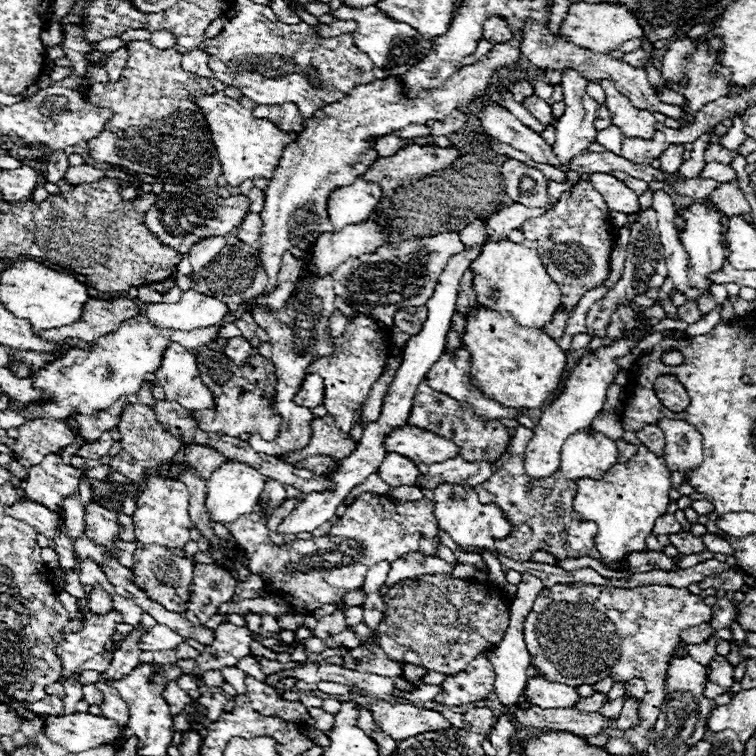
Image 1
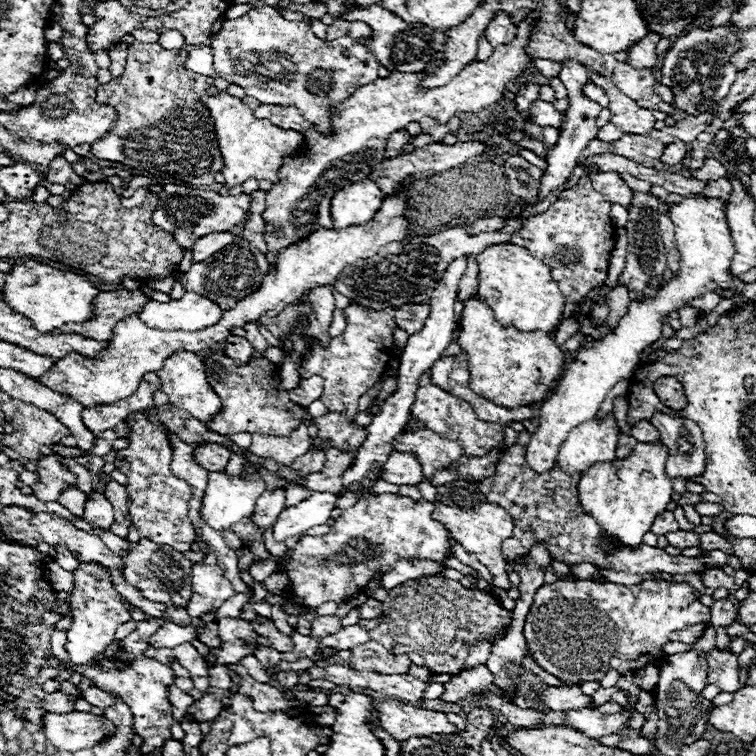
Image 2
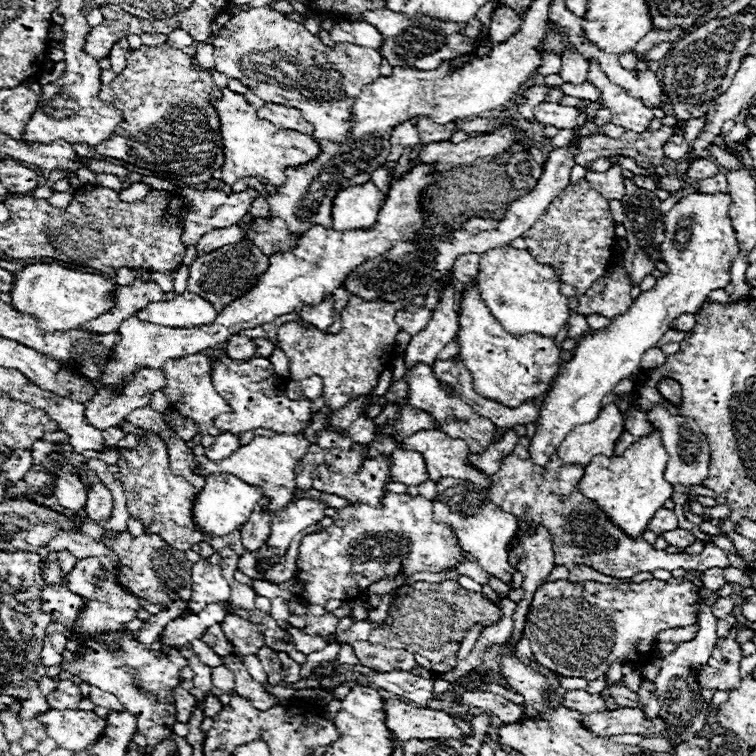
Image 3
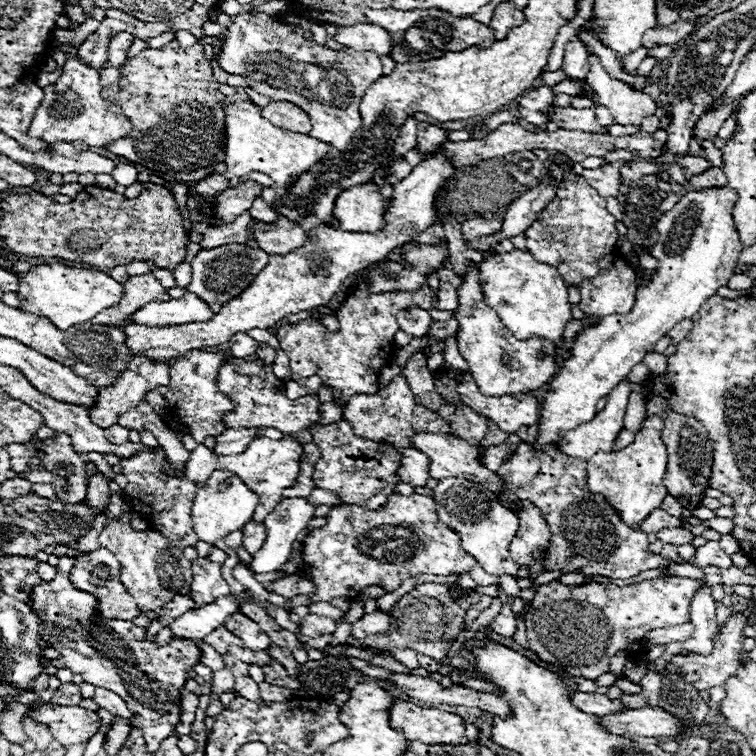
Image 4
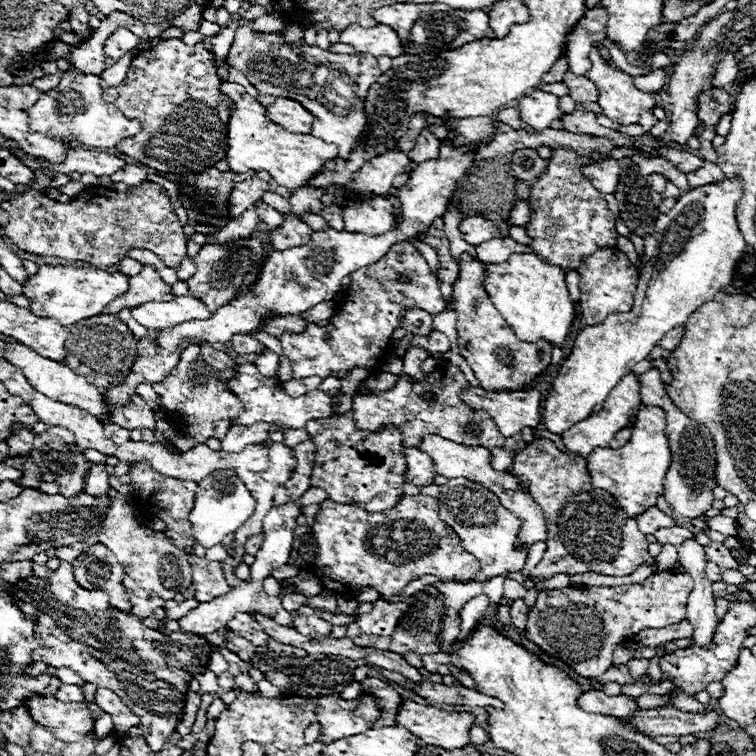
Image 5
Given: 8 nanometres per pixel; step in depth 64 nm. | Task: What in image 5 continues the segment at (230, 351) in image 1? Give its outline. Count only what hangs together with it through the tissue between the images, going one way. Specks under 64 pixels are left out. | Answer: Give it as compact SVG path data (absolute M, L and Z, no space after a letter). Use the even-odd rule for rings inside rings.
M236 334L236 336L232 336L230 342L232 342L234 352L238 352L238 354L258 354L264 350L264 346L248 334Z

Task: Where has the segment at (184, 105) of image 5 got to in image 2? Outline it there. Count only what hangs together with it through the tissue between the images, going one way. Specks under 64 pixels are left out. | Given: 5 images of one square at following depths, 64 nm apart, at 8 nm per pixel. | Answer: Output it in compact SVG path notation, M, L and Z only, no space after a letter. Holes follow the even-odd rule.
M156 42L128 44L128 64L124 74L112 78L108 84L100 84L96 90L96 102L112 106L118 114L112 132L108 132L104 140L96 140L96 144L92 144L92 154L96 158L120 162L134 170L144 170L150 176L164 180L164 184L192 184L192 186L214 184L214 176L216 172L222 170L224 164L218 150L218 140L210 112L202 106L200 96L218 94L218 90L214 88L214 78L186 70L182 66L184 58L188 58L188 52L164 50Z

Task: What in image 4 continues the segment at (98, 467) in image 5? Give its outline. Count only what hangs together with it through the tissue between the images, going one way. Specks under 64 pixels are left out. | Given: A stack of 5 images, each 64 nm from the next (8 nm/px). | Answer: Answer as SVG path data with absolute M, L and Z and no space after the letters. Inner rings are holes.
M96 472L92 478L88 478L86 500L98 512L106 512L106 508L110 504L110 490L108 490L108 482L102 472Z

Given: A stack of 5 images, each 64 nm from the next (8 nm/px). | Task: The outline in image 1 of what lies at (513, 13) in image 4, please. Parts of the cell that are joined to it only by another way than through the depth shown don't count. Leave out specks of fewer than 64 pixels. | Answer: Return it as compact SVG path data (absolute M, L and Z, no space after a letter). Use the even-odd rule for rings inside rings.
M494 16L494 18L490 18L488 22L484 22L484 34L482 34L482 36L484 36L484 40L488 40L488 42L492 42L492 44L504 44L504 42L508 42L514 34L510 32L506 20Z

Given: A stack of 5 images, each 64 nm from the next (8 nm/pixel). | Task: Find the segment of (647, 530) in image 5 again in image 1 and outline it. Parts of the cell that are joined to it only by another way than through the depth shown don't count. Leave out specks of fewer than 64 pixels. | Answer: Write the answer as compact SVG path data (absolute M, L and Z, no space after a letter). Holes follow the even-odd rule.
M664 514L664 516L660 516L660 520L656 520L652 534L654 536L660 536L660 534L676 534L680 530L682 530L682 526L674 518L674 514Z

